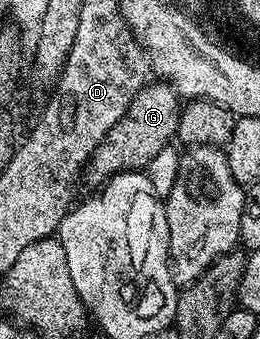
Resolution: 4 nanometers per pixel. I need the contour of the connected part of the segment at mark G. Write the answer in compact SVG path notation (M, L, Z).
M162 80L148 81L129 104L127 115L109 128L105 140L101 140L93 156L87 160L85 178L103 184L115 174L146 171L153 156L157 156L161 148L172 145L178 135L180 109L180 96L170 84Z

